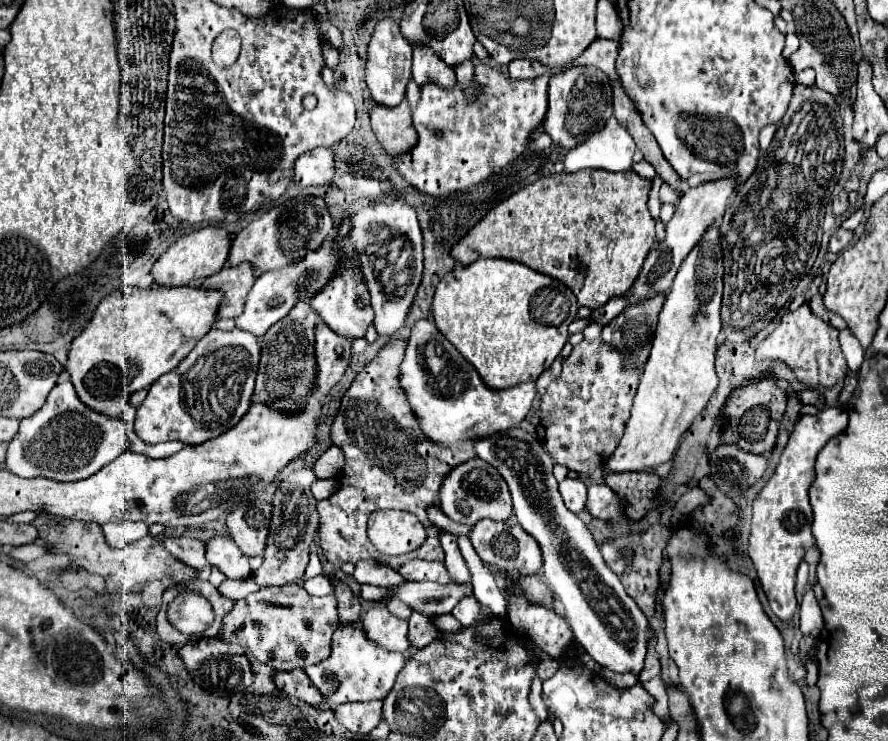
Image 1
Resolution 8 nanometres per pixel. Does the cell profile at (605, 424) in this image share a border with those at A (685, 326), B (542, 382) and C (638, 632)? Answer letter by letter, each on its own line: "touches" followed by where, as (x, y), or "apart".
A: touches (628, 418)
B: touches (548, 386)
C: touches (547, 451)

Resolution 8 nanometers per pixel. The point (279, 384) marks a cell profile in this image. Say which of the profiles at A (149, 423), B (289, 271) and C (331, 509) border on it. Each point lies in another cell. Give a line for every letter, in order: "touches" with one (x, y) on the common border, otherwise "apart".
A: touches (257, 370)
B: touches (284, 316)
C: apart

